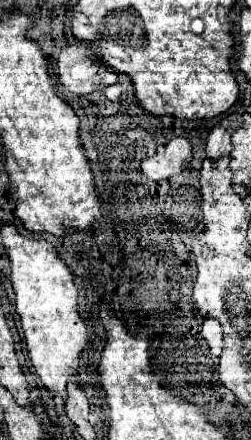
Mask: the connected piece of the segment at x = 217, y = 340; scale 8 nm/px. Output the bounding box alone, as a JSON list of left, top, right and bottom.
[202,319,224,357]

